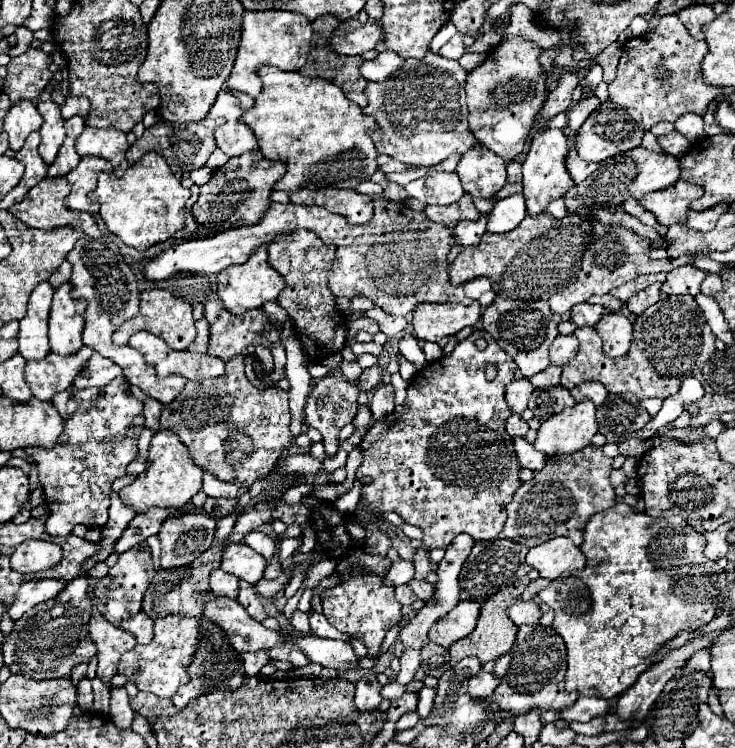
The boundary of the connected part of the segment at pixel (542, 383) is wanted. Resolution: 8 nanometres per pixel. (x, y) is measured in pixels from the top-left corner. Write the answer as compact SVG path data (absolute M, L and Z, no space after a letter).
M548 366L544 372L540 372L540 374L534 374L534 376L530 378L530 380L532 380L532 386L534 386L534 388L558 386L560 372L562 372L562 368L560 368L560 366Z

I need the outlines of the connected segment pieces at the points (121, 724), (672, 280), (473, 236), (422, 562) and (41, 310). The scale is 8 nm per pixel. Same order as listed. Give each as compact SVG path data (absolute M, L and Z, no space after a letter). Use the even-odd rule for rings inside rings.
M110 688L110 714L116 728L126 730L134 720L134 710L130 708L128 694L122 688Z
M688 264L674 268L666 274L666 282L662 284L662 292L666 294L690 294L696 296L700 292L700 284L704 280L706 272Z
M480 214L478 220L462 220L452 228L454 234L454 244L460 242L462 248L466 246L476 246L482 238L482 234L486 232L486 222L488 222L488 214Z
M416 550L416 554L414 554L414 566L416 566L414 578L416 580L424 580L426 574L431 571L428 552L426 552L426 550ZM422 556L424 556L424 558L422 558Z
M42 282L30 294L26 316L20 320L18 352L26 360L42 360L50 352L48 344L48 312L52 304L54 288L50 282Z

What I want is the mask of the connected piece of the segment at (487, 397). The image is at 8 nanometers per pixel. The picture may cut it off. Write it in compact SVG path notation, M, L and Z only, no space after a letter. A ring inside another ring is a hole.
M474 330L466 340L456 344L452 356L446 356L438 362L430 362L424 366L424 370L418 372L418 376L408 384L406 402L396 406L390 416L386 416L382 420L372 420L372 412L370 412L368 404L360 404L358 414L352 420L352 424L356 430L364 428L366 434L362 436L362 442L356 446L364 456L362 464L356 470L356 478L360 482L362 482L362 478L372 478L372 480L368 484L362 482L362 496L354 510L354 516L342 514L332 504L324 504L324 502L312 498L310 494L304 496L302 504L310 510L306 524L314 528L316 546L310 552L296 550L292 554L296 558L296 564L290 570L282 570L282 574L276 580L262 578L256 584L258 594L264 598L274 598L300 568L310 572L310 568L314 568L320 560L324 560L328 556L334 558L334 562L340 562L340 558L344 558L348 552L354 552L360 548L366 554L386 556L392 542L386 532L380 532L378 522L374 520L376 514L382 516L384 512L396 512L406 522L422 528L422 542L427 551L432 548L446 548L462 532L472 536L474 540L496 538L502 532L502 526L506 522L506 506L512 500L516 488L520 486L520 480L518 480L520 466L518 466L518 460L514 454L512 438L508 436L508 432L504 428L506 418L512 414L512 410L508 408L508 404L504 400L504 388L508 382L514 380L514 370L516 370L516 362L490 338L490 334L486 330ZM478 338L488 340L488 348L484 352L474 350L474 342ZM490 364L494 364L496 372L498 372L492 382L486 380L486 368ZM350 520L360 524L366 530L364 540L354 542L350 538L350 534L348 534Z

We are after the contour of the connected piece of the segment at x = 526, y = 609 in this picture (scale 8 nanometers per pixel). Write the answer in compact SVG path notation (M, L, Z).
M524 600L514 602L512 606L508 606L508 614L516 626L522 626L522 624L536 626L540 620L540 608L532 600L530 602L524 602Z

